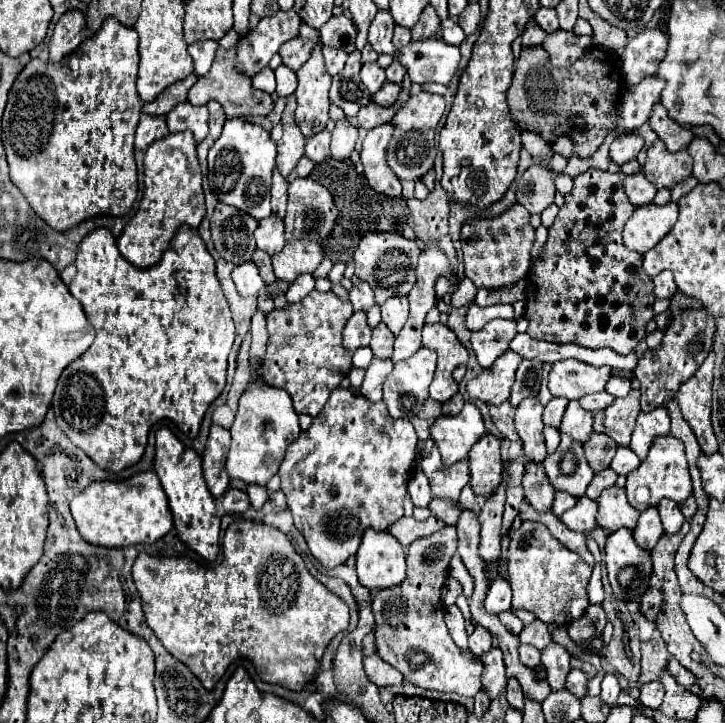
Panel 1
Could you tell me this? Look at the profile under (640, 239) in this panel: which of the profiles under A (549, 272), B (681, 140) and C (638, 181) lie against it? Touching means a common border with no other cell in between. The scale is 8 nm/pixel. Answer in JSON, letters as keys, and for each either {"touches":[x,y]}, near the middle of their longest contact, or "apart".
{"A":{"touches":[622,239]},"B":"apart","C":{"touches":[644,204]}}

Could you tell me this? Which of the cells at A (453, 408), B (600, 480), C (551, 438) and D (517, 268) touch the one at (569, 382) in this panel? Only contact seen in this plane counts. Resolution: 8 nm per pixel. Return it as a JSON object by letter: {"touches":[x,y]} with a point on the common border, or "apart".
{"A":"apart","B":"apart","C":"apart","D":"apart"}

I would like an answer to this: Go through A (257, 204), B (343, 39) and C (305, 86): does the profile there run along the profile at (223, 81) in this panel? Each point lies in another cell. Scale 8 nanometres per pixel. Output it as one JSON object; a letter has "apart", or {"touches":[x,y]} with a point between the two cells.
{"A":{"touches":[237,118]},"B":"apart","C":"apart"}

